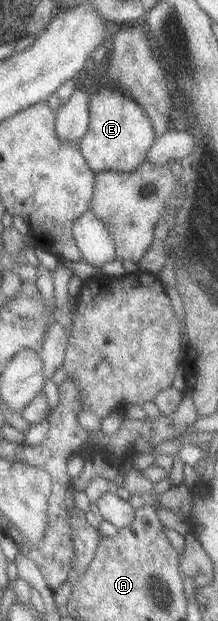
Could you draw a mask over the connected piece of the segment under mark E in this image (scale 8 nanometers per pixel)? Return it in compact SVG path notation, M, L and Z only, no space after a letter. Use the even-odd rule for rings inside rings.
M101 88L91 91L88 123L77 145L86 165L94 172L130 173L146 160L154 132L143 109L124 93Z

